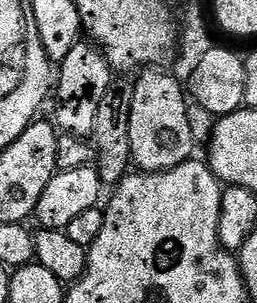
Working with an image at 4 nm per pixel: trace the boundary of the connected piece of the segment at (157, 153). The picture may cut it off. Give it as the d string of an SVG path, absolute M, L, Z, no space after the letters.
M148 67L141 70L137 81L133 82L131 105L130 105L130 149L131 162L141 172L160 172L162 170L172 170L180 166L183 162L193 158L196 142L190 132L190 123L188 117L189 102L186 96L185 88L179 81L164 73L158 67Z

